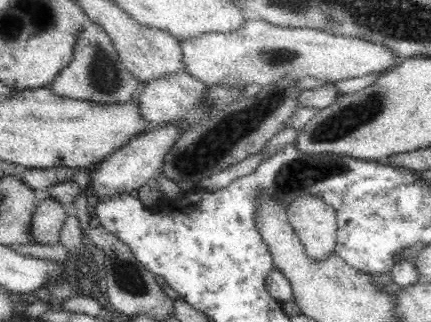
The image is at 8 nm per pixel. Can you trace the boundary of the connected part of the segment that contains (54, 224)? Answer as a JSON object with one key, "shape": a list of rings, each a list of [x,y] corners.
{"shape":[[[46,197],[38,202],[28,232],[30,244],[39,246],[59,244],[65,217],[65,208],[57,204],[56,200]]]}

